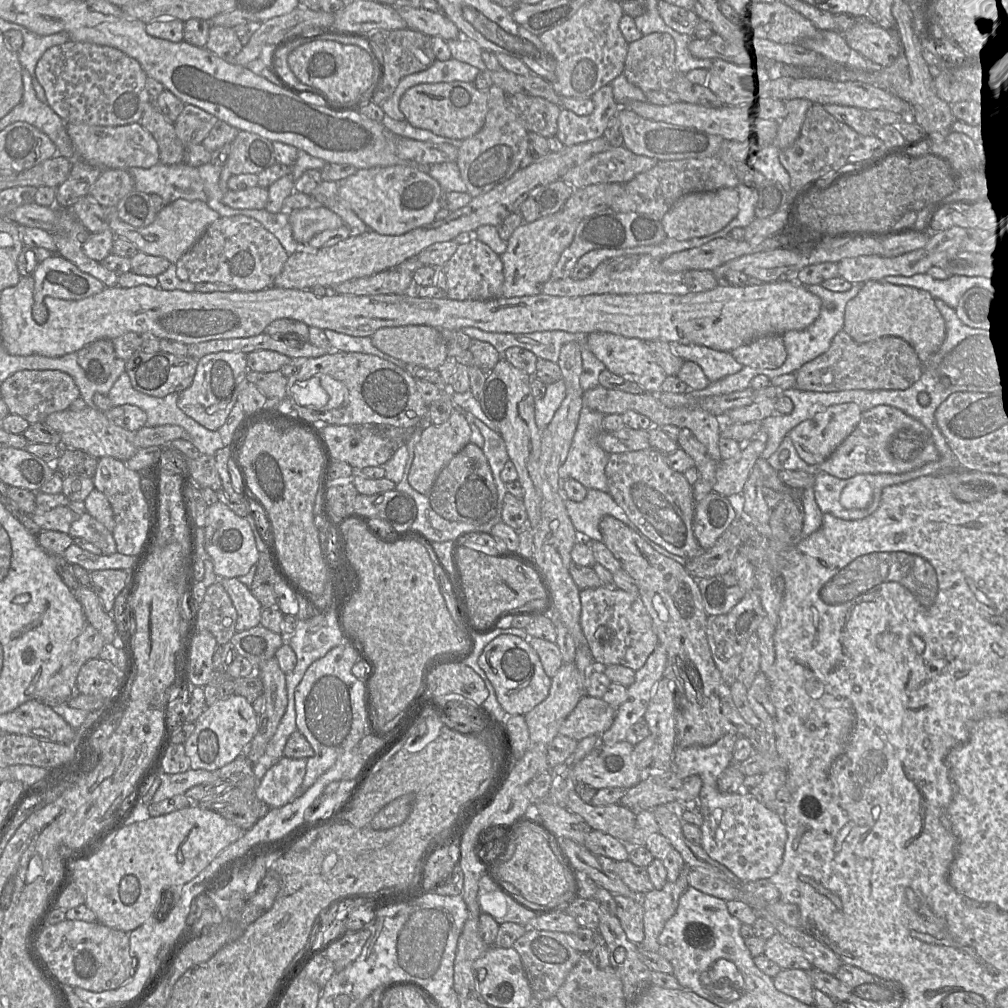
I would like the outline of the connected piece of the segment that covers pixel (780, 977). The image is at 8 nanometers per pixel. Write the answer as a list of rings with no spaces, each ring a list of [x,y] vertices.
[[[781,969],[781,971],[773,977],[773,984],[780,992],[802,1003],[807,1005],[813,1005],[814,1003],[814,986],[806,970]]]

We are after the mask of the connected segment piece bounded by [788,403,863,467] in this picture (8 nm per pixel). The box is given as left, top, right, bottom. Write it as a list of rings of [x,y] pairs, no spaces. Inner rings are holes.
[[[856,403],[833,405],[817,413],[812,418],[801,422],[789,432],[788,436],[791,438],[801,459],[812,467],[817,467],[852,434],[861,419],[862,413]]]

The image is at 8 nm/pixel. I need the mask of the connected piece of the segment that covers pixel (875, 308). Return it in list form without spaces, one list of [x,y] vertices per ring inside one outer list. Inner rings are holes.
[[[881,280],[863,283],[858,295],[847,303],[843,329],[860,344],[884,336],[902,338],[914,348],[922,363],[940,348],[946,336],[944,319],[929,292]]]

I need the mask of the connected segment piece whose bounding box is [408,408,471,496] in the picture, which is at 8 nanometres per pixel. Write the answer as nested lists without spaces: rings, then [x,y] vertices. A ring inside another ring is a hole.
[[[454,408],[449,419],[440,425],[431,424],[422,431],[420,440],[415,445],[414,459],[410,467],[408,481],[413,489],[429,496],[440,472],[451,459],[470,442],[471,427],[464,413]]]

